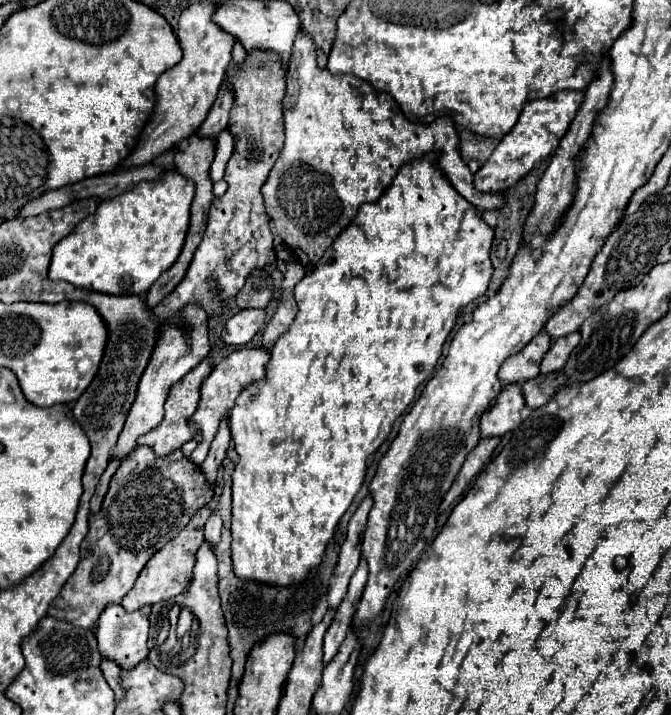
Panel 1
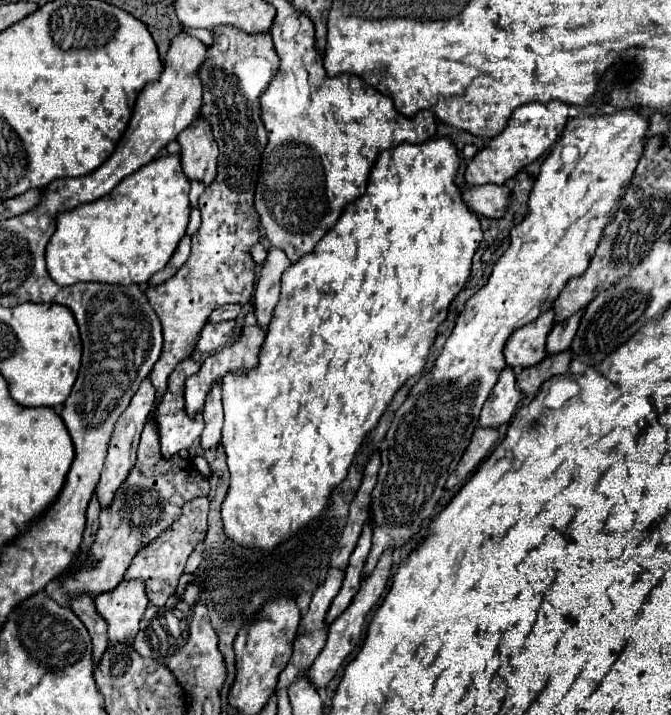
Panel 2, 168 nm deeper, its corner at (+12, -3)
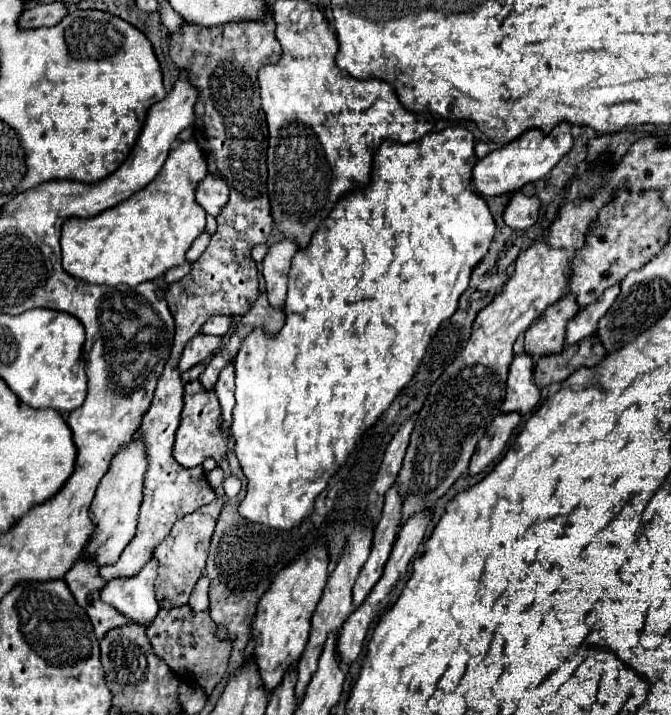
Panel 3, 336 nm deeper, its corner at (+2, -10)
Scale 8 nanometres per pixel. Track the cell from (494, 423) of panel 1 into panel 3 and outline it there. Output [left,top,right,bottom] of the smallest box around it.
[502,354,540,414]

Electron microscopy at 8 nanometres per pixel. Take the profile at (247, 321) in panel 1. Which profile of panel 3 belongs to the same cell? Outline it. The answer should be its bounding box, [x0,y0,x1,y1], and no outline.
[178,334,222,372]

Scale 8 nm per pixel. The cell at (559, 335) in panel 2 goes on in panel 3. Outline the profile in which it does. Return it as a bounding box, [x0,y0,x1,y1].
[566,284,620,342]

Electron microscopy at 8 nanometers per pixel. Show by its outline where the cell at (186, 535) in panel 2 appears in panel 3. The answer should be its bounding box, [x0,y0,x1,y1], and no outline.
[154,498,224,608]

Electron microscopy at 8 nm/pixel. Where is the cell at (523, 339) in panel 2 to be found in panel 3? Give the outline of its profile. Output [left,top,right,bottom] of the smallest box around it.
[524,292,580,356]

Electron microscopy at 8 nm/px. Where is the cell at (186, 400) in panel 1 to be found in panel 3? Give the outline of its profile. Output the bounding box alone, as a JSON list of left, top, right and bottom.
[174,364,230,468]

